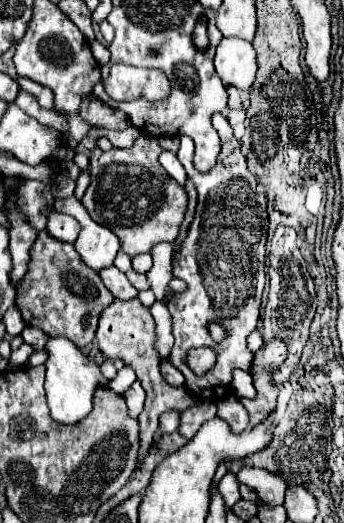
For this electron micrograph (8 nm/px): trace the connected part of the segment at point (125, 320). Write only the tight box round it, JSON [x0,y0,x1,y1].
[97,298,197,460]

